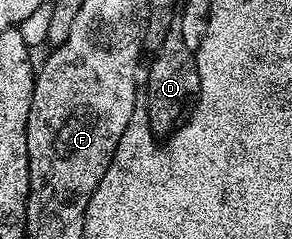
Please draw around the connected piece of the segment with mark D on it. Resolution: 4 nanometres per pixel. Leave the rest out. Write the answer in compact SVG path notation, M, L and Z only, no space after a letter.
M177 25L171 28L152 57L154 60L150 63L150 72L147 75L145 72L144 75L144 114L151 132L155 136L164 137L171 134L179 122L187 118L188 112L197 103L200 73L196 52L184 45L183 34Z

